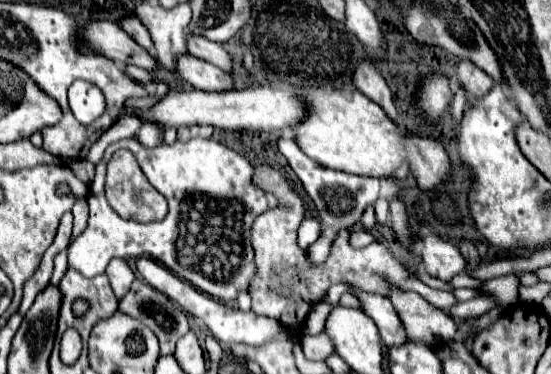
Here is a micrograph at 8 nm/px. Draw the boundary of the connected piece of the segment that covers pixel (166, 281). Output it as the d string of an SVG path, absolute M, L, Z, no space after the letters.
M139 258L137 260L137 270L139 274L153 286L157 288L159 292L167 294L169 298L173 298L187 314L199 318L203 322L203 326L207 326L207 330L213 334L213 338L217 338L221 344L231 344L231 342L243 342L243 344L265 344L265 340L271 340L273 334L277 334L281 328L275 320L269 320L269 318L263 318L263 316L257 316L253 312L243 312L239 308L233 308L233 306L227 306L203 292L199 292L197 288L193 288L189 282L181 280L179 276L175 276L173 272L169 272L163 264L155 262L155 260L149 260L149 258Z

